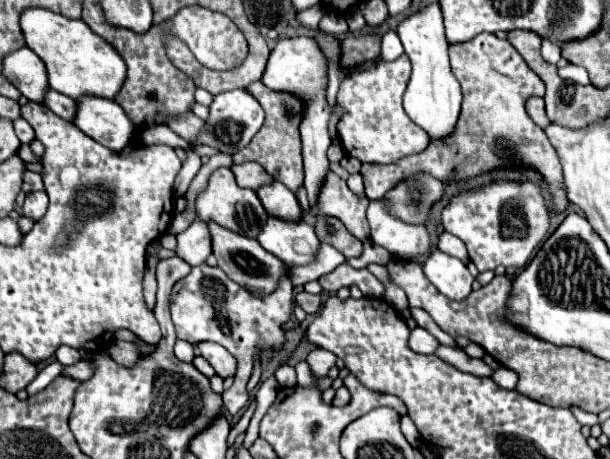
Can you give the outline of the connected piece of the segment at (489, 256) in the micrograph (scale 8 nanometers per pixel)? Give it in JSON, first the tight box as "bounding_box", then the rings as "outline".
{"bounding_box":[442,181,550,273],"outline":[[[496,181],[480,191],[462,191],[442,211],[444,229],[464,241],[470,261],[480,273],[498,265],[526,267],[532,251],[548,233],[548,221],[550,209],[540,187],[532,181]]]}

